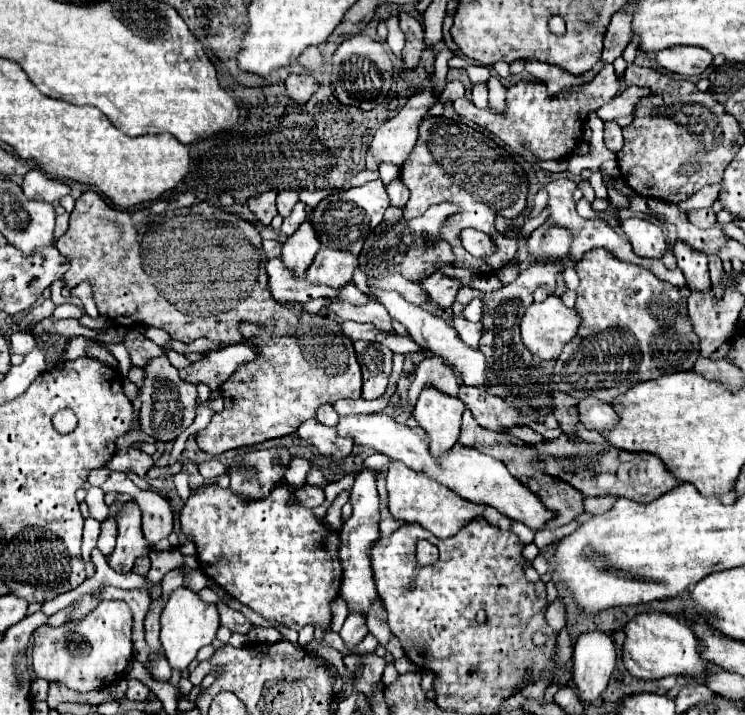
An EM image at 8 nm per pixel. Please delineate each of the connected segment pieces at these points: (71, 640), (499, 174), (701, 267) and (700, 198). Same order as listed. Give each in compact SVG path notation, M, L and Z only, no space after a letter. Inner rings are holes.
M110 600L99 604L84 620L66 622L58 628L40 626L32 638L32 666L38 678L64 682L78 692L90 692L122 678L132 660L132 614L126 602Z
M444 116L424 118L420 124L418 142L408 160L402 164L400 178L410 188L410 200L404 206L404 218L414 218L440 202L454 202L462 206L462 212L452 216L446 222L446 228L442 228L442 236L446 236L456 256L456 266L474 268L478 272L490 274L512 262L518 250L516 220L526 212L530 182L516 156L500 146L496 140ZM498 216L502 216L506 222L506 234L500 234L496 230ZM468 226L486 230L490 236L494 236L494 240L502 240L504 244L498 246L496 254L482 258L482 266L478 266L478 258L472 258L460 244L460 232Z
M676 240L674 256L678 260L678 268L686 276L686 282L688 282L690 290L698 290L698 292L710 290L710 274L708 274L706 254L694 250L692 246L684 244L682 240Z
M716 184L716 186L706 186L706 188L702 188L700 192L696 192L690 200L684 200L682 204L678 204L678 208L684 210L684 212L694 210L694 208L710 208L710 206L714 204L714 200L718 198L720 188L722 188L720 184Z

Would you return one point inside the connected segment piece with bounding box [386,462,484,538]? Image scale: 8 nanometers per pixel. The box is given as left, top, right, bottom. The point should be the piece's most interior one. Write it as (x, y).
(413, 498)

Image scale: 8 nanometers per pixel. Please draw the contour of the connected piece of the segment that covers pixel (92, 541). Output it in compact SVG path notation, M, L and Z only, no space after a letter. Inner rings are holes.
M89 516L84 521L81 554L85 560L91 560L92 550L96 547L100 534L100 522Z

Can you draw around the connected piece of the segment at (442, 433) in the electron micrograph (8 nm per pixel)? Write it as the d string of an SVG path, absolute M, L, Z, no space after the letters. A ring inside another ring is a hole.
M424 386L420 392L412 416L418 420L418 424L426 430L430 436L430 452L434 456L442 456L446 448L452 448L460 436L460 424L462 424L462 412L466 406L460 398L448 396L434 386Z

